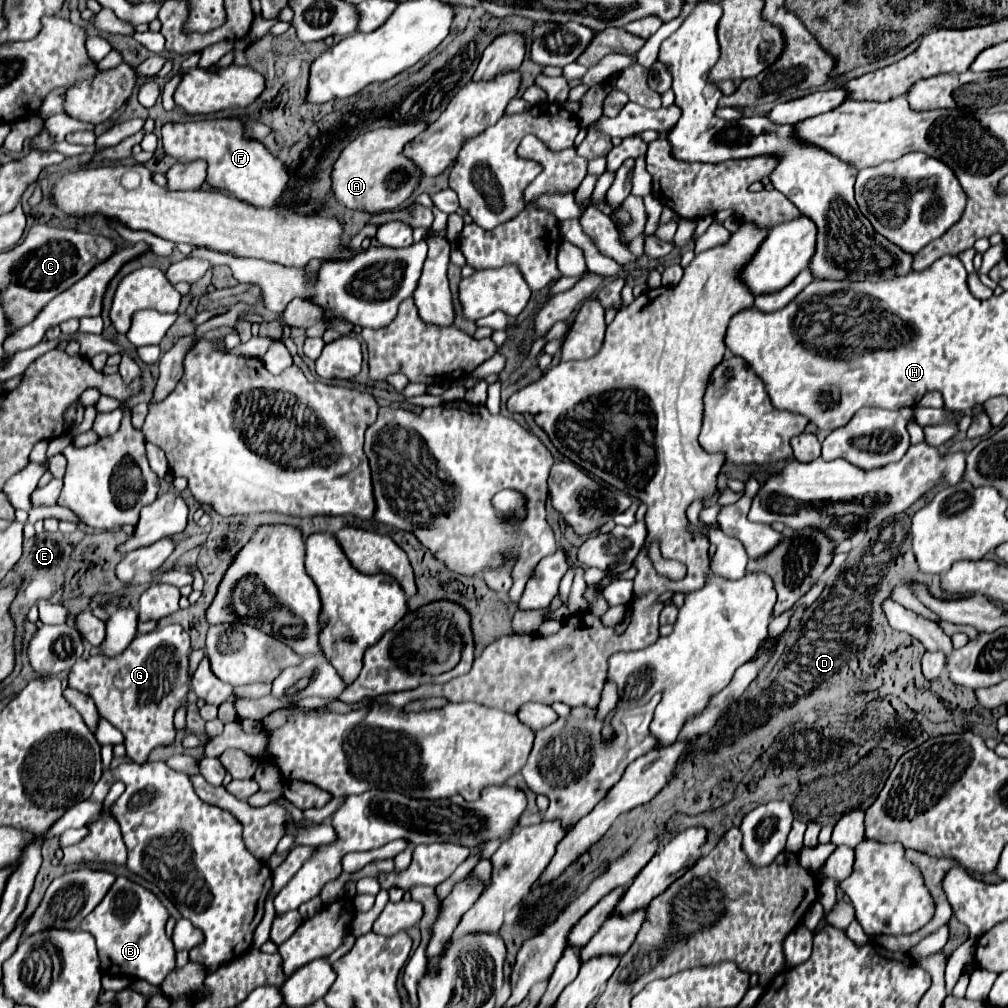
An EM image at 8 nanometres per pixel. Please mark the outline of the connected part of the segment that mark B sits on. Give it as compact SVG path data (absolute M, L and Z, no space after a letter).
M120 876L102 898L102 902L82 920L82 930L96 938L102 972L112 976L130 976L150 984L162 984L176 968L176 950L166 936L168 910L146 888Z

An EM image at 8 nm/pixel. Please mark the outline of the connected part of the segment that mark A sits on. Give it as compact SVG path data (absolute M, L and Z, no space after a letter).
M422 122L380 128L366 132L350 142L334 162L332 170L332 192L336 200L348 210L366 210L370 214L396 210L404 200L410 198L420 182L420 174L414 168L414 162L402 156L402 148L424 128L426 124Z

